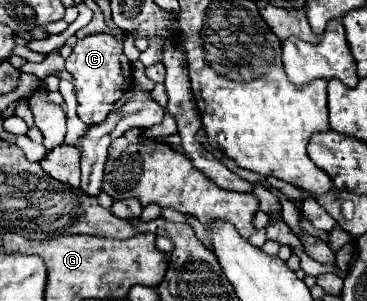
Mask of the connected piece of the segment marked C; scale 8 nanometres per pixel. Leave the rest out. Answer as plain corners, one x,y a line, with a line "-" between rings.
88,34
78,40
72,54
66,58
66,70
74,76
76,98
78,98
78,116
86,124
104,122
108,112
114,110
114,102
122,98
132,82
132,64
122,52
122,40
114,34

